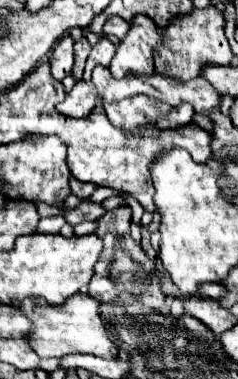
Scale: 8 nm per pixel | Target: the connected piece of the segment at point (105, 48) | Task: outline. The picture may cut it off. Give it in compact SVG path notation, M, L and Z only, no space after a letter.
M102 38L90 52L88 60L86 60L86 68L84 68L84 80L90 80L92 78L92 70L94 66L110 66L110 60L116 52L116 46L108 40L108 38Z

